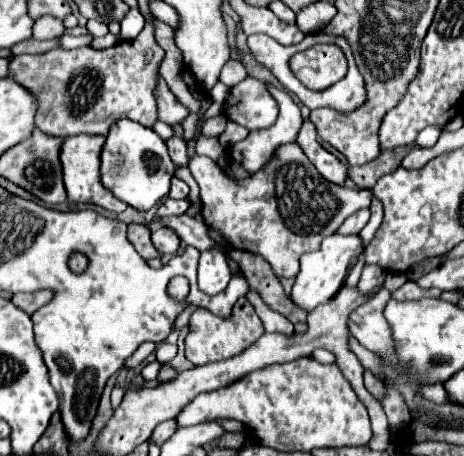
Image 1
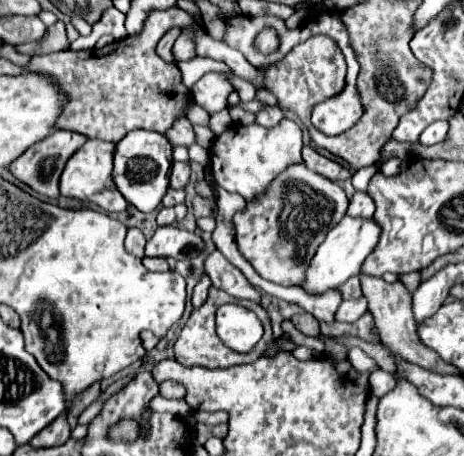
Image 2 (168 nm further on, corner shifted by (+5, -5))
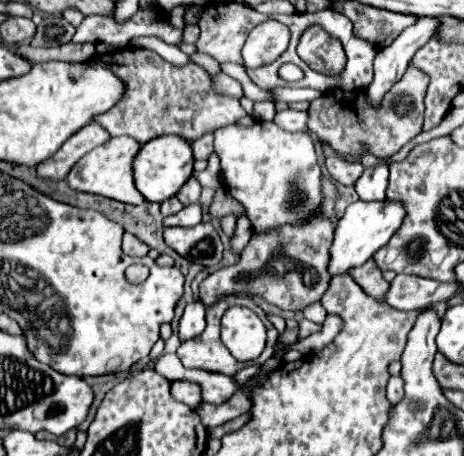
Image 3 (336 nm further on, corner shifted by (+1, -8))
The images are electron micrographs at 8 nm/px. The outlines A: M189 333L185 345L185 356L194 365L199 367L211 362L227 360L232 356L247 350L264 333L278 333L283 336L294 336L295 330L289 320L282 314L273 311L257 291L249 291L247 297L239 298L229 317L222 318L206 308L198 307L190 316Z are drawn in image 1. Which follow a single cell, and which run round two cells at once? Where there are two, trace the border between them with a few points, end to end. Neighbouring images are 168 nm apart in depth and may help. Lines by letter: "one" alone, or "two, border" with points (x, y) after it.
A: two, border (246, 298), (253, 304), (264, 332)

